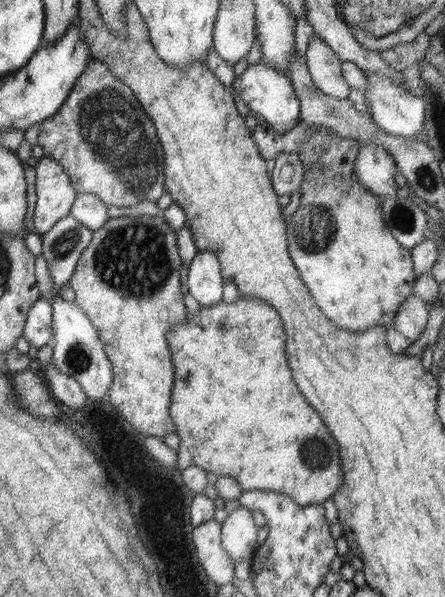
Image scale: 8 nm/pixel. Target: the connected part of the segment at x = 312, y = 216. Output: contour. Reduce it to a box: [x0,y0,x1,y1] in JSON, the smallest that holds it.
[284,127,417,332]

